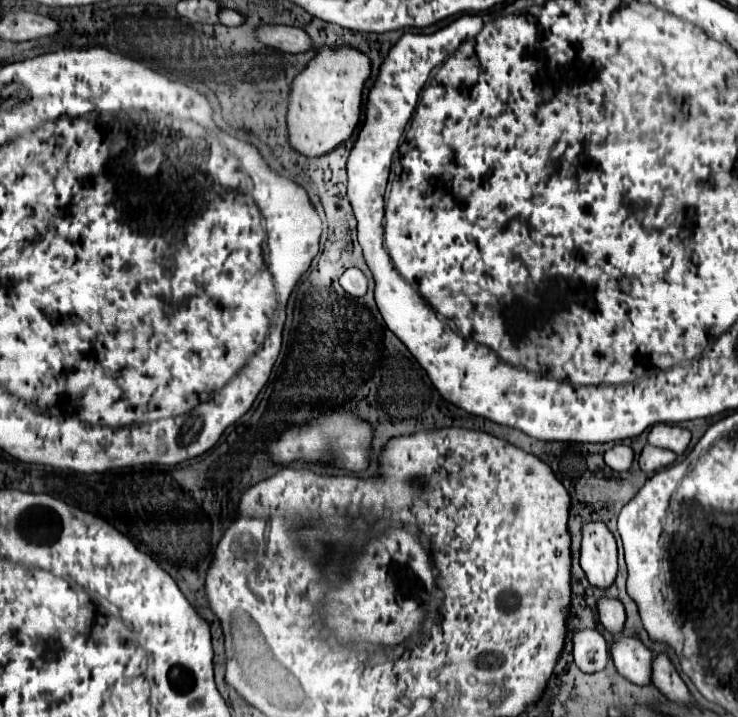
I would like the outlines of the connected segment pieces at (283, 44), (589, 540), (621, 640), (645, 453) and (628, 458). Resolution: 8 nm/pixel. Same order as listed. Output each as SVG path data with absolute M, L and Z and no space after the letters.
M261 25L257 27L257 41L285 51L285 53L301 53L307 51L311 41L299 27L285 27L285 25Z
M601 521L585 523L581 529L581 559L591 585L607 589L617 575L617 541Z
M613 635L613 643L609 645L611 659L617 671L633 683L647 685L651 681L651 659L653 653L639 641L635 635Z
M645 445L645 449L639 455L639 467L645 473L655 473L667 465L671 465L677 459L677 455L669 449L659 449L653 445Z
M617 443L605 451L605 463L613 471L627 471L633 463L633 449L623 445L623 443Z

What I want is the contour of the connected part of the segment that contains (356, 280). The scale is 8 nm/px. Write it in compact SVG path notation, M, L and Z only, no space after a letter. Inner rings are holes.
M355 267L347 269L347 271L341 275L339 283L341 283L341 287L343 287L349 295L353 295L353 297L363 297L363 295L367 293L367 277L363 275L361 269L355 269Z

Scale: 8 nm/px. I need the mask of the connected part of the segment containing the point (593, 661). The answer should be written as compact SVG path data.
M577 629L573 635L573 657L581 671L601 671L609 659L605 637L597 629Z

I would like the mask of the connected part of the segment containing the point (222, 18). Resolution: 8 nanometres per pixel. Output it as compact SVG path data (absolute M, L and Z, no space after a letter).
M221 9L221 11L219 11L219 23L221 23L221 25L235 27L235 25L239 25L241 21L243 21L243 17L241 17L239 13L231 11L231 9Z

